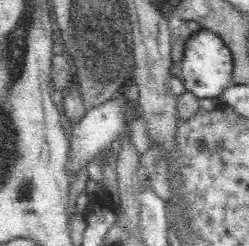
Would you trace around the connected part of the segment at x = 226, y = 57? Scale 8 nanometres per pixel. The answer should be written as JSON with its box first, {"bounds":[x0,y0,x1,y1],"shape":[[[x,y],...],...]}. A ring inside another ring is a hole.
{"bounds":[181,28,233,100],"shape":[[[201,28],[186,41],[181,62],[185,89],[198,100],[219,97],[232,85],[233,57],[223,39],[209,29]]]}

